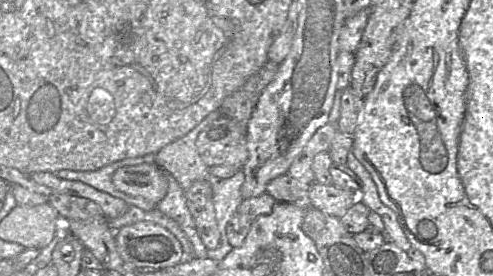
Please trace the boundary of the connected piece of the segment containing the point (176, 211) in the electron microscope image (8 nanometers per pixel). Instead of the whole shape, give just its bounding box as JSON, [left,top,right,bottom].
[156,174,208,259]

